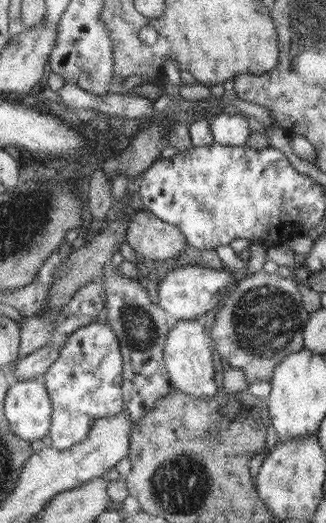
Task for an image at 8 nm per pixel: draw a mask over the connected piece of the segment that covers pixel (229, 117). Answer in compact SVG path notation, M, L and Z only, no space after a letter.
M226 109L210 121L214 142L232 147L247 146L251 126L248 118Z

